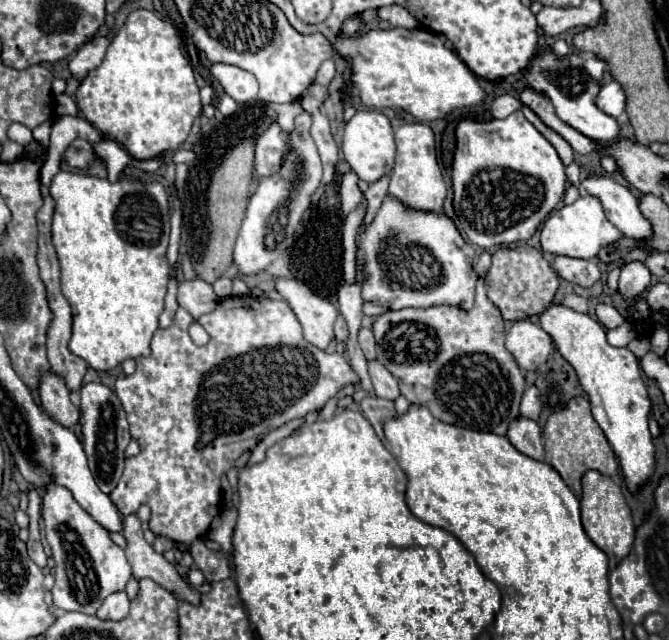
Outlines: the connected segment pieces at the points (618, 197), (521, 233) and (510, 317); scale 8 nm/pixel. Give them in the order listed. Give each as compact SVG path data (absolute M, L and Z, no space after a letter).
M594 175L580 183L580 195L596 195L602 205L608 221L616 225L626 237L636 241L652 239L652 223L640 213L638 199L610 175Z
M518 109L506 119L458 123L452 185L458 227L470 243L490 249L528 241L560 203L566 191L566 173L556 149Z
M530 245L502 247L492 253L492 267L486 275L486 289L492 303L500 309L506 321L520 321L540 315L554 299L560 279L548 265L542 253Z

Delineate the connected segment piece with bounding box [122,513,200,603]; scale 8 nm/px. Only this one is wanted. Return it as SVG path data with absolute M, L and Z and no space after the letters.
M136 513L124 517L122 535L126 539L126 557L132 565L134 577L138 581L148 577L148 579L156 581L158 585L162 585L164 589L172 591L172 595L176 595L178 599L188 599L190 603L200 603L200 593L190 589L184 583L184 579L176 571L176 565L168 563L164 559L164 555L156 553L152 549L152 545L146 543L146 539L142 537L140 519L136 517Z

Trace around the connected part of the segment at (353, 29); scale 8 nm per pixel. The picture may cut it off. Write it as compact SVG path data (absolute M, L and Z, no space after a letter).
M355 15L346 19L342 25L341 32L347 37L355 37L360 29L360 17Z

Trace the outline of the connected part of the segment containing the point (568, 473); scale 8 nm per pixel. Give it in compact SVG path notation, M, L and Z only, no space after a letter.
M586 397L570 399L570 403L562 411L556 411L548 417L548 423L544 427L544 451L546 451L544 461L560 473L564 483L572 489L572 493L578 499L582 495L580 479L586 471L594 469L606 477L614 477L618 473L616 455L614 455L610 443L606 441L600 425L594 421L594 417L590 413L590 403Z

